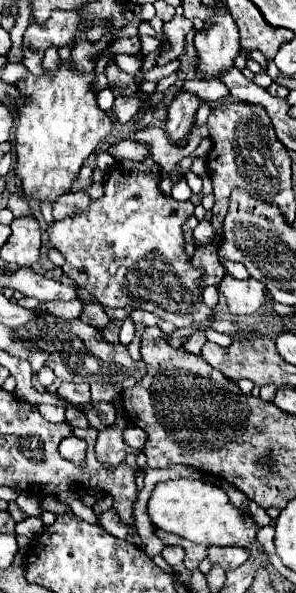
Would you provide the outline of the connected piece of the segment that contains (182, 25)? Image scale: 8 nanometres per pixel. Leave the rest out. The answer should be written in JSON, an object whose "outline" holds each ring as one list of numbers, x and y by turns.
{"outline":[[174,16,170,22,164,24,164,32,166,32,170,44,172,44,172,50,168,54,164,54,164,56,158,56,158,66,168,64,170,60,174,60,174,58,178,58,182,54,184,40,186,40,186,38,182,38,182,34,186,34,188,30,194,30,194,26,184,16]]}

